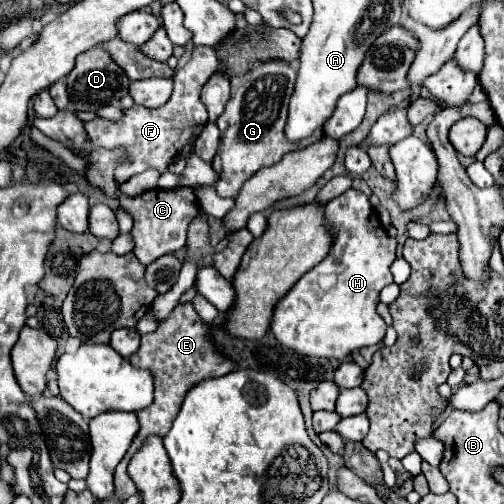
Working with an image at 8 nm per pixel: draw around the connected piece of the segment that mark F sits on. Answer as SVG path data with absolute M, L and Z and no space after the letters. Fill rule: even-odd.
M194 46L188 64L174 74L174 92L164 106L148 110L144 106L134 104L132 108L122 108L120 120L102 120L102 118L90 120L84 124L88 142L82 148L74 148L72 152L76 156L88 156L96 148L106 148L106 150L122 148L126 152L126 158L122 158L114 170L114 180L118 184L128 182L132 176L148 168L166 172L170 162L182 152L182 148L190 142L196 142L196 138L200 136L202 128L208 122L208 110L200 100L200 90L216 70L218 70L216 50L208 46Z

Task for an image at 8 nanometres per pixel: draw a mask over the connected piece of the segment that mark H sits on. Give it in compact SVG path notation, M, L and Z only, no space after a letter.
M358 190L340 194L324 210L334 226L332 250L276 304L270 328L280 344L298 354L344 360L352 350L384 340L388 326L376 312L376 306L380 302L380 290L392 282L390 266L396 260L396 238L388 236L368 196Z

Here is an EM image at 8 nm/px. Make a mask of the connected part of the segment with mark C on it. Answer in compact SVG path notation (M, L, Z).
M156 188L156 190L144 192L134 198L122 196L120 204L134 218L134 228L132 228L132 236L136 242L134 254L142 264L150 264L164 254L182 250L186 246L188 226L200 212L200 206L198 206L198 200L196 200L192 188L174 188L174 190Z

